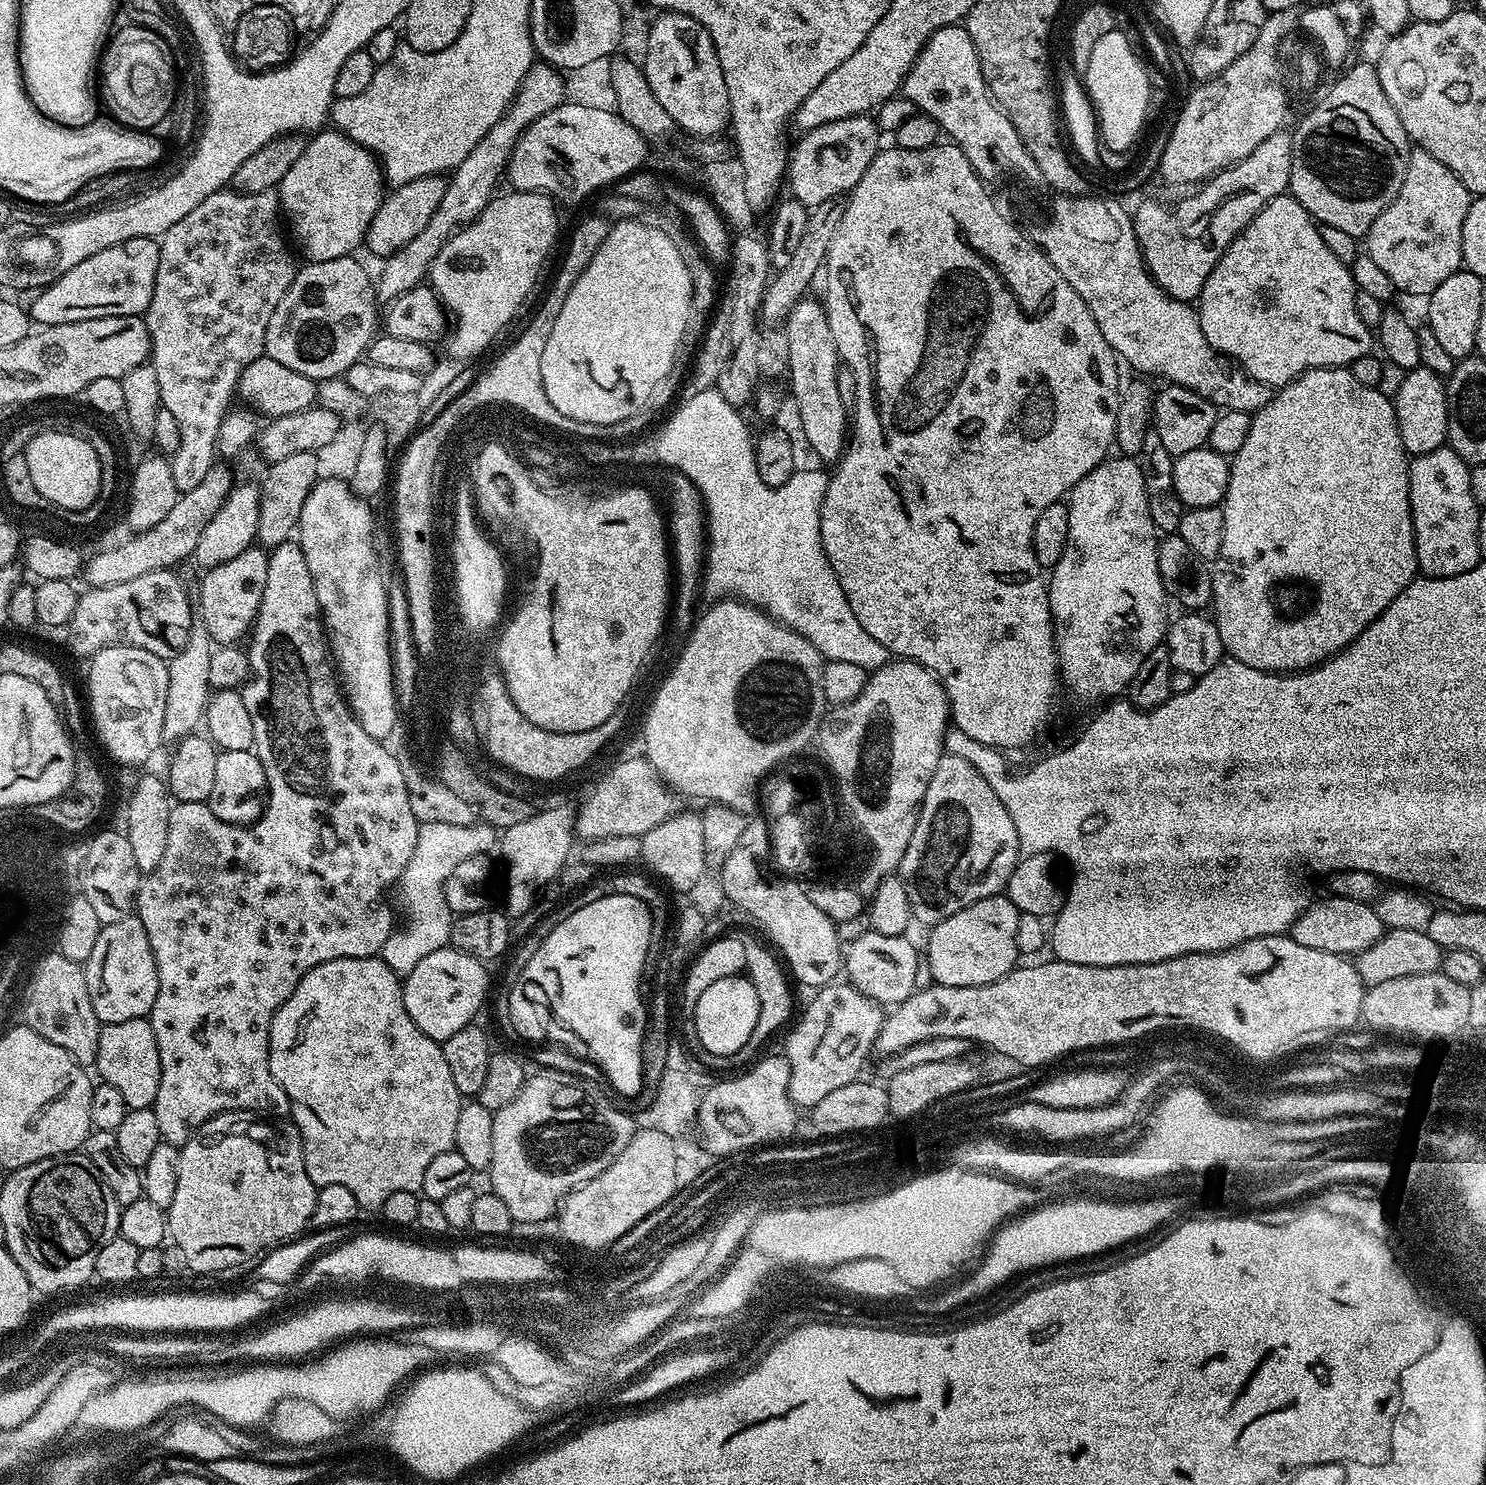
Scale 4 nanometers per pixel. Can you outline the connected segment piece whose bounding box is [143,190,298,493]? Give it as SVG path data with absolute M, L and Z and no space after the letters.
M221 190L210 194L210 198L206 198L199 206L194 206L194 210L190 210L190 214L186 214L186 218L182 218L182 222L174 222L174 226L170 226L170 230L166 230L164 235L159 237L158 274L154 282L154 294L150 298L150 306L148 311L143 313L143 318L150 330L150 342L152 343L150 362L154 366L154 374L158 374L161 405L166 410L170 410L170 414L178 421L180 442L178 450L170 460L170 474L174 474L174 486L177 493L194 490L194 486L199 486L202 478L206 478L206 474L210 474L212 467L218 463L220 427L224 416L230 411L230 405L233 403L233 401L231 402L232 396L234 400L234 393L237 391L242 370L246 370L246 366L250 366L250 362L254 362L259 356L265 355L266 326L270 326L270 317L273 316L274 309L278 307L278 302L282 302L282 294L286 294L286 290L290 290L290 282L294 282L298 271L297 257L286 236L286 241L284 241L283 235L285 236L282 231L280 198L275 191L262 194L242 194L235 190Z

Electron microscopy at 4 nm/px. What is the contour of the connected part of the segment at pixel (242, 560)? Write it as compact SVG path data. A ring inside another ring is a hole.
M259 546L242 550L238 558L207 569L200 580L198 619L206 626L213 645L232 646L251 633L256 615L262 606L262 590L266 590L268 552Z

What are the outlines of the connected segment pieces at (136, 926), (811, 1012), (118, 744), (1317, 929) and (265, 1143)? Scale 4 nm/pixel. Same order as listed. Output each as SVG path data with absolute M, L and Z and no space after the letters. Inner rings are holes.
M129 914L118 922L103 925L98 934L98 942L94 942L94 950L90 950L90 958L83 961L82 967L86 990L90 990L90 1006L94 1006L94 1014L98 1014L101 1024L151 1017L154 998L158 998L158 966L150 950L150 938L146 938L146 926L142 926L139 916Z
M833 982L817 991L804 1017L791 1025L792 1033L782 1049L790 1066L788 1093L797 1109L810 1110L826 1094L861 1079L868 1055L873 1055L876 1039L884 1025L885 1009L851 983Z
M115 644L98 650L87 661L88 704L92 707L92 720L104 748L120 764L144 764L165 743L162 718L166 718L166 686L168 665L158 654L138 646Z
M1328 894L1325 900L1317 904L1309 903L1290 929L1291 938L1298 942L1298 946L1310 946L1310 950L1326 950L1345 958L1355 957L1374 946L1374 942L1382 939L1385 932L1386 927L1371 903L1335 894Z
M223 1112L214 1118L210 1118L202 1131L191 1136L180 1148L180 1165L178 1166L178 1190L174 1190L174 1202L166 1209L168 1218L168 1230L171 1243L180 1247L184 1260L196 1272L204 1276L216 1276L219 1272L240 1272L243 1268L251 1269L265 1256L271 1248L280 1244L287 1244L289 1240L295 1240L311 1225L314 1206L316 1205L317 1186L310 1182L310 1174L306 1174L306 1162L304 1161L304 1140L300 1137L291 1119L265 1118L258 1112Z

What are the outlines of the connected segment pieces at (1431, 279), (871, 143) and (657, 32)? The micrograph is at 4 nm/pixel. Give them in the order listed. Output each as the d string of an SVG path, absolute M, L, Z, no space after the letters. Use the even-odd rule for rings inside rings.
M1413 147L1408 154L1406 178L1402 178L1402 190L1398 190L1396 200L1376 216L1374 226L1370 226L1366 237L1366 254L1374 258L1374 263L1390 277L1397 293L1409 292L1412 296L1427 298L1432 295L1450 274L1461 271L1462 258L1462 222L1466 222L1466 210L1470 203L1470 193L1466 186L1438 158L1426 154L1426 150Z
M868 114L846 117L836 122L826 122L814 130L803 133L799 137L800 141L791 149L788 161L786 188L792 191L789 192L791 199L802 202L805 208L811 210L822 202L843 197L851 192L852 187L862 178L866 166L870 166L877 152L881 151L880 138L882 138L882 132L877 127L875 119Z
M661 11L651 21L649 30L649 46L642 61L644 77L650 82L650 90L654 90L654 98L658 98L662 110L670 114L673 125L684 132L689 132L692 138L716 138L720 132L729 127L730 98L726 90L726 82L722 78L722 66L718 62L718 54L714 50L714 42L702 26L694 18L681 12Z

